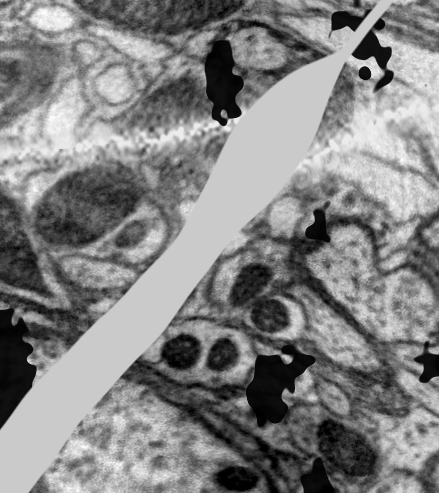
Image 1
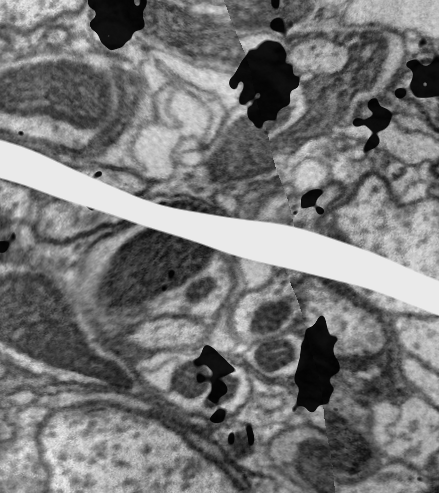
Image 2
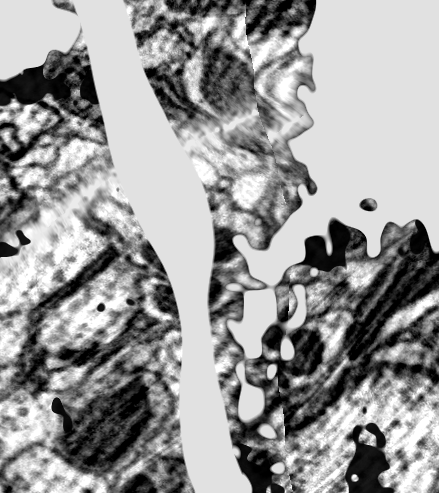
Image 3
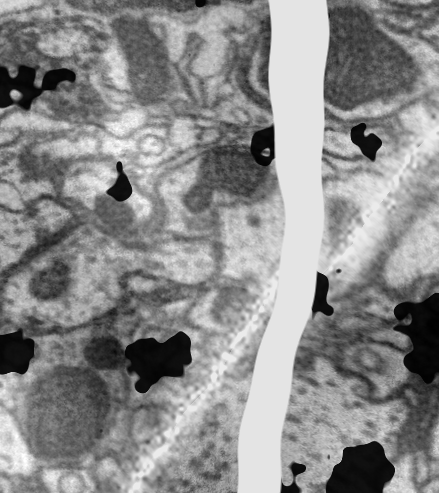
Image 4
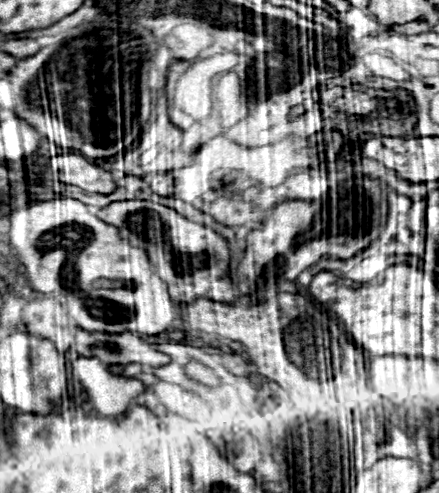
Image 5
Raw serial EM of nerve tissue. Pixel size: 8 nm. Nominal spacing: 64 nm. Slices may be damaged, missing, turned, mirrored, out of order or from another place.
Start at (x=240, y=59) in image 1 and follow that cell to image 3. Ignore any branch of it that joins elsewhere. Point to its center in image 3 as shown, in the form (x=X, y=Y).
(x=155, y=51)

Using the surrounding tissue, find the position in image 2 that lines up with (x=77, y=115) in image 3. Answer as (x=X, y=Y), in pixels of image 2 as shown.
(x=372, y=90)

